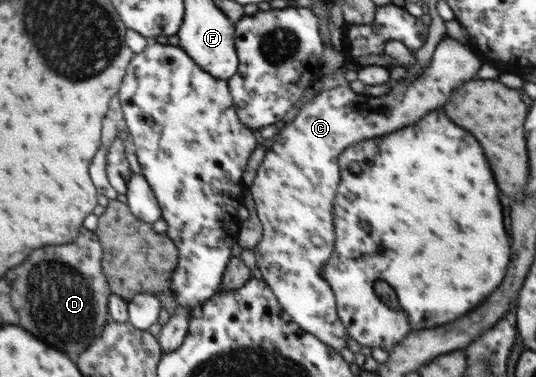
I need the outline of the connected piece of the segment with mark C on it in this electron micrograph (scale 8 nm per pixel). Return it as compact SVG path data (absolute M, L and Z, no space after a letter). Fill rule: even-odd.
M446 36L436 46L432 59L422 75L415 80L402 79L390 86L390 91L378 97L359 94L350 89L347 83L336 88L325 89L319 92L308 103L301 106L291 122L276 132L276 141L267 149L261 165L256 169L255 178L248 187L255 211L262 223L263 234L253 252L257 268L262 274L262 279L276 295L284 312L298 324L302 330L316 336L324 344L342 350L346 348L348 333L337 314L336 300L331 285L323 276L323 268L334 250L334 199L338 192L341 176L338 174L338 158L342 151L352 144L390 134L404 126L414 124L430 110L442 108L452 94L454 88L470 82L476 78L481 62L468 45Z

